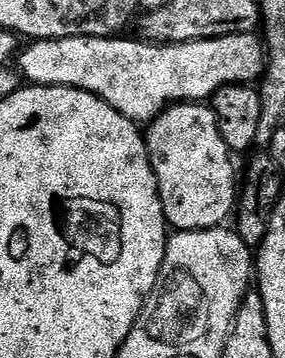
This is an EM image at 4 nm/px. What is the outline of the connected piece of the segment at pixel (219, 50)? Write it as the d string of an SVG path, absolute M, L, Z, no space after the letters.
M254 33L230 34L224 38L206 38L196 42L165 43L127 37L35 40L20 49L17 70L28 83L37 86L68 86L89 92L136 124L150 124L168 106L181 102L206 103L222 86L258 83L263 74L264 44Z

